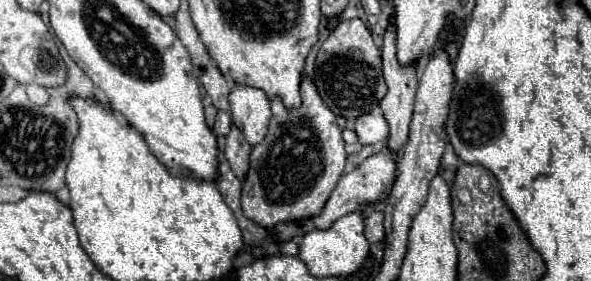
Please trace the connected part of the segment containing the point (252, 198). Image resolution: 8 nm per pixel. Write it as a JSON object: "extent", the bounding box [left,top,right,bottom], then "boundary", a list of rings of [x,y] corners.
{"extent":[242,77,346,229],"boundary":[[[308,77],[302,79],[300,93],[302,105],[288,111],[280,99],[272,99],[268,133],[250,153],[250,171],[242,185],[242,211],[266,229],[318,215],[344,171],[346,151],[336,115],[324,105]]]}

